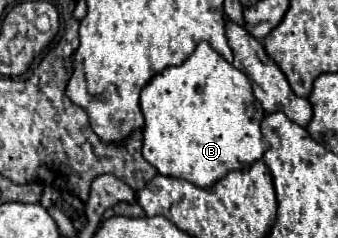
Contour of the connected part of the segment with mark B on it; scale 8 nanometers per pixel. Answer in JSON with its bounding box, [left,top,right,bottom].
[141,41,265,187]

